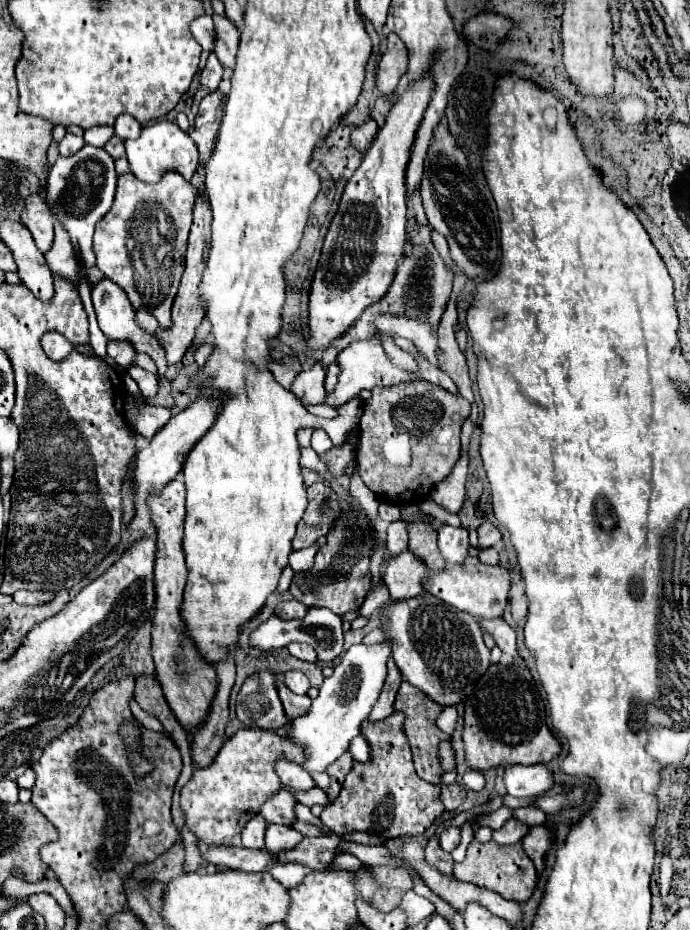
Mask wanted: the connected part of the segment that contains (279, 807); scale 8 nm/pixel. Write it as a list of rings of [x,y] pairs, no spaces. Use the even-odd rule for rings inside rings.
[[[280,790],[274,798],[270,798],[270,800],[266,800],[262,804],[260,814],[270,824],[286,824],[286,826],[292,826],[296,822],[294,806],[296,806],[296,798],[290,792]]]

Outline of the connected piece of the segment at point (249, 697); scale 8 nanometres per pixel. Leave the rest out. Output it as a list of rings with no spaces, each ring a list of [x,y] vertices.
[[[262,670],[248,676],[242,684],[236,700],[236,716],[248,728],[278,730],[288,724],[276,682],[278,676],[274,672]]]

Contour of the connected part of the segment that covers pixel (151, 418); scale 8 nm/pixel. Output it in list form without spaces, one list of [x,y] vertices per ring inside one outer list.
[[[128,404],[126,412],[134,418],[134,428],[144,438],[152,438],[168,422],[168,418],[172,416],[172,408],[150,406],[150,404],[142,404],[142,406]]]

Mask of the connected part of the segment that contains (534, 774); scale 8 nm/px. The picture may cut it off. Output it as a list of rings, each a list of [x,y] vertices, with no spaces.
[[[546,764],[506,766],[504,784],[508,794],[526,798],[526,796],[540,796],[542,792],[550,790],[554,786],[554,780]]]

